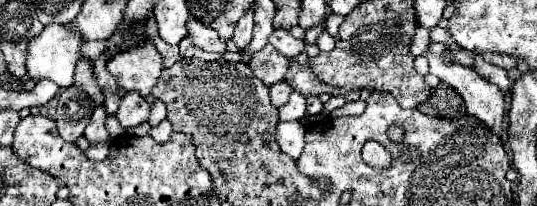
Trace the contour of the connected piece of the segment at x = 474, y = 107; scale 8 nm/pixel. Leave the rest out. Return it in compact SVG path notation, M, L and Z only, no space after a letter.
M429 49L423 53L423 57L429 61L429 73L431 75L435 75L435 77L439 77L439 81L443 81L443 83L447 83L447 85L453 85L457 91L459 91L459 95L463 97L463 101L465 101L465 107L467 107L467 113L469 115L473 115L473 117L477 117L477 119L481 119L485 125L489 125L489 129L495 133L495 135L499 135L501 131L503 131L503 127L505 127L505 123L503 123L503 119L505 119L505 101L503 101L503 93L501 93L501 89L497 87L497 85L491 85L491 83L487 83L483 77L479 77L473 69L469 69L469 67L463 67L463 65L457 65L457 63L447 63L445 61L445 55L443 53L431 53Z

